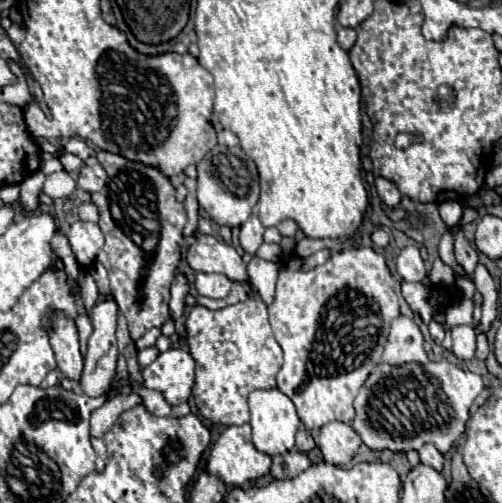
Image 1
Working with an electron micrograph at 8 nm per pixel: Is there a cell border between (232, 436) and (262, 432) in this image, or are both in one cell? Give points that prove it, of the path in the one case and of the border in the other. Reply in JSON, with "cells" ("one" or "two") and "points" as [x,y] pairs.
{"cells":"two","points":[[250,424],[252,442],[255,449],[272,457]]}

